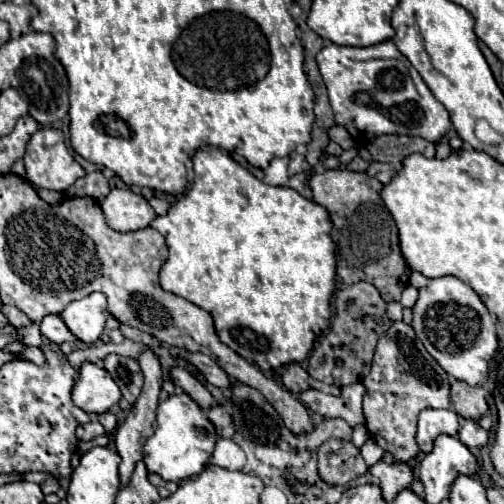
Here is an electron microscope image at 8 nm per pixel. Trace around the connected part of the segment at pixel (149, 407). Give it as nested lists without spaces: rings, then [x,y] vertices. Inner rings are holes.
[[[143,350],[139,354],[139,366],[145,374],[145,384],[143,384],[143,392],[139,396],[139,400],[135,402],[135,406],[131,408],[131,412],[127,414],[127,420],[117,428],[115,432],[115,444],[117,444],[117,452],[121,456],[121,464],[119,464],[119,476],[121,476],[121,484],[129,484],[131,474],[135,470],[135,464],[139,460],[143,460],[143,446],[145,440],[153,434],[153,420],[155,420],[155,410],[159,404],[159,392],[161,392],[161,364],[159,364],[159,356],[153,350]]]

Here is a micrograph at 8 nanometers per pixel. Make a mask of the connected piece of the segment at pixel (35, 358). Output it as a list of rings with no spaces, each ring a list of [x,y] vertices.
[[[25,346],[25,350],[21,350],[19,354],[17,354],[17,358],[19,360],[31,360],[31,362],[35,362],[35,364],[45,364],[45,356],[43,356],[43,352],[39,350],[39,348],[35,348],[35,346]]]

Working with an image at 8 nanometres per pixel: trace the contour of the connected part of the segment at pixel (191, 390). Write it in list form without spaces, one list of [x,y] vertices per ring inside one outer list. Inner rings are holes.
[[[171,368],[171,380],[175,386],[183,388],[189,396],[193,396],[193,400],[197,400],[197,404],[201,404],[201,408],[207,412],[211,406],[213,406],[213,396],[211,392],[191,374],[187,372],[185,368]]]

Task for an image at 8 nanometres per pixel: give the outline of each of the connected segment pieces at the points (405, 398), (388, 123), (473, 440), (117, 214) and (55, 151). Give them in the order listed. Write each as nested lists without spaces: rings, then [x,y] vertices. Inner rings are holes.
[[[393,322],[391,328],[381,336],[375,348],[375,358],[371,364],[371,374],[363,378],[363,384],[367,388],[363,398],[363,412],[365,412],[365,424],[369,430],[369,436],[385,450],[391,452],[397,462],[409,462],[419,454],[419,446],[415,440],[417,432],[417,416],[423,408],[449,408],[449,380],[447,372],[435,362],[435,358],[425,350],[421,340],[415,336],[413,328],[405,322]]]
[[[391,40],[367,48],[327,42],[317,54],[317,64],[329,90],[337,124],[345,126],[359,144],[369,144],[369,140],[383,134],[421,136],[437,144],[451,130],[445,106],[431,94],[419,72]]]
[[[461,418],[461,428],[459,428],[459,440],[469,446],[469,448],[483,448],[489,440],[487,432],[475,422],[475,420],[465,420]]]
[[[113,188],[107,198],[101,202],[107,226],[117,232],[133,232],[147,228],[155,220],[151,204],[129,188]]]
[[[41,128],[37,130],[29,144],[27,144],[27,152],[25,152],[25,170],[27,170],[27,180],[31,180],[33,184],[47,188],[47,190],[57,190],[57,192],[65,192],[77,178],[85,176],[83,166],[71,156],[71,152],[67,150],[65,144],[65,136],[59,128]]]

